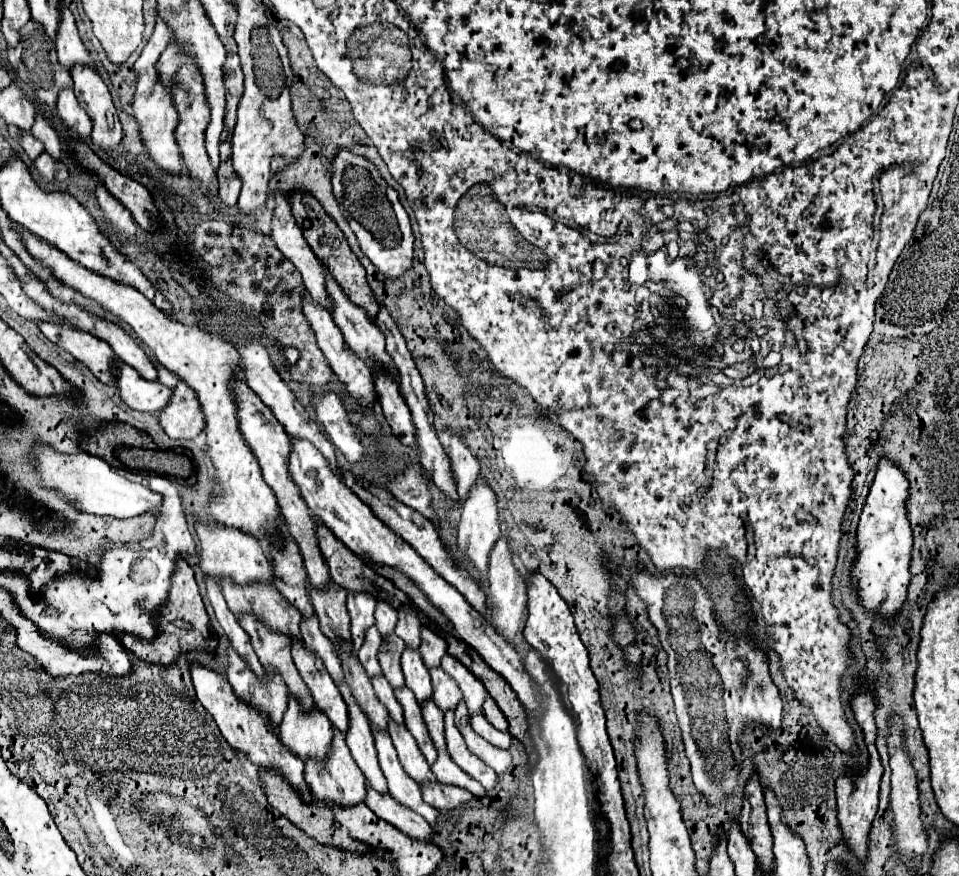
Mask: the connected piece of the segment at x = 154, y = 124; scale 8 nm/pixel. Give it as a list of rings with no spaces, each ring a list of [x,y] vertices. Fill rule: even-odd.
[[[157,18],[155,32],[149,38],[147,46],[143,48],[141,56],[137,58],[137,62],[133,66],[135,76],[137,76],[137,88],[135,88],[135,96],[133,96],[133,112],[135,112],[135,120],[139,124],[139,138],[147,150],[147,156],[167,174],[179,176],[181,168],[183,168],[183,160],[181,160],[181,152],[179,152],[179,146],[177,146],[175,136],[173,136],[173,130],[175,130],[179,118],[177,118],[177,112],[173,108],[173,100],[171,100],[169,92],[159,84],[159,76],[155,70],[155,62],[157,62],[159,54],[167,48],[169,40],[171,40],[169,28],[165,26],[163,20]]]

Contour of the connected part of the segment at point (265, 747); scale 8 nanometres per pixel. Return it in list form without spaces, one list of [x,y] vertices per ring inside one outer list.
[[[197,664],[191,666],[191,678],[193,678],[193,686],[197,692],[199,702],[205,706],[205,710],[213,716],[213,720],[217,722],[223,738],[227,740],[227,744],[237,750],[243,752],[257,768],[269,768],[269,770],[277,770],[295,790],[297,794],[301,794],[301,800],[305,804],[313,802],[313,794],[309,792],[309,786],[305,786],[305,774],[303,774],[303,760],[297,758],[295,754],[291,754],[281,742],[279,738],[271,732],[269,722],[251,706],[243,704],[241,700],[237,700],[237,696],[233,694],[233,688],[229,686],[229,682],[219,676],[217,672],[211,672],[209,668],[201,668]]]

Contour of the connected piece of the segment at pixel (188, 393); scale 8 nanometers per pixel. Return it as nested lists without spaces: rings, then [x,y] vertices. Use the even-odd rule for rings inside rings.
[[[185,382],[173,388],[169,404],[159,414],[159,422],[169,438],[195,438],[205,430],[205,414],[201,414],[197,396]]]

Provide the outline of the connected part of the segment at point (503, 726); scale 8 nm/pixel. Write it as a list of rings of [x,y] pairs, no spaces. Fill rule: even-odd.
[[[489,696],[487,700],[485,700],[485,704],[483,704],[483,714],[485,714],[485,718],[497,728],[497,730],[501,730],[501,732],[507,732],[507,728],[509,728],[509,724],[507,724],[507,718],[503,716],[503,712],[499,710],[499,706],[495,704],[495,700]]]

